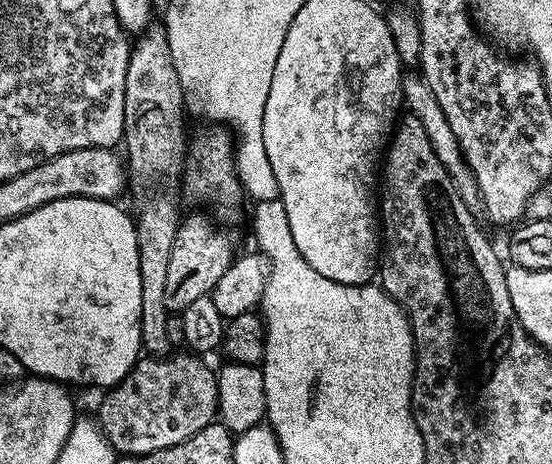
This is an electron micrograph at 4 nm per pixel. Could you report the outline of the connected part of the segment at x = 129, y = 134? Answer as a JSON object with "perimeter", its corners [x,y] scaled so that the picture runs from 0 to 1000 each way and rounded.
{"perimeter":[[[293,45],[274,54],[243,84],[234,138],[226,155],[226,250],[223,252],[221,313],[230,315],[226,364],[234,418],[245,425],[245,506],[255,578],[255,733],[259,754],[274,767],[295,767],[312,752],[304,726],[306,670],[299,655],[299,610],[306,586],[306,558],[313,545],[313,517],[328,485],[328,386],[342,306],[341,282],[332,282],[335,222],[328,172],[321,172],[321,147],[313,147],[313,121],[306,121],[306,91]]]}

